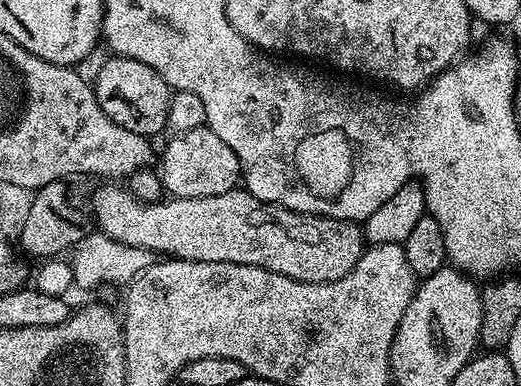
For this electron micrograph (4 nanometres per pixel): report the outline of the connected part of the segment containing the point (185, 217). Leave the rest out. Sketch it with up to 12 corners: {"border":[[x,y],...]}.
{"border":[[99,185],[101,233],[170,259],[344,279],[355,222],[242,187],[141,201]]}

